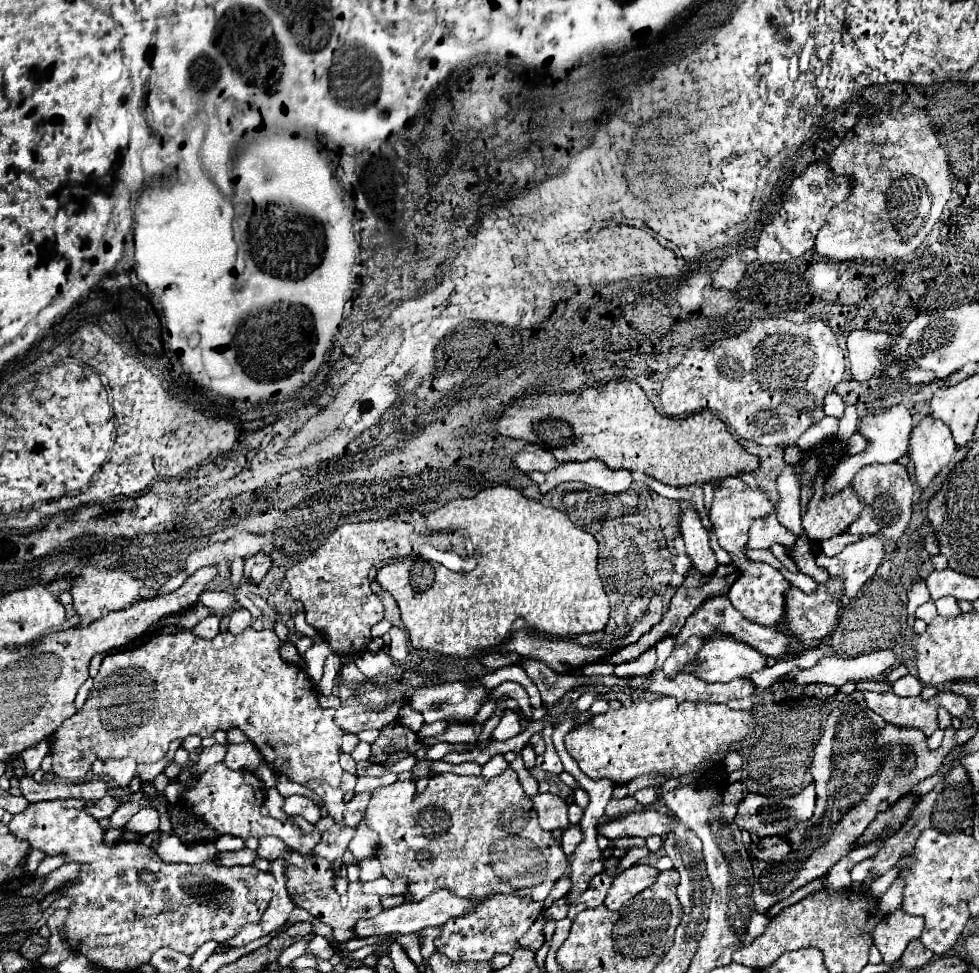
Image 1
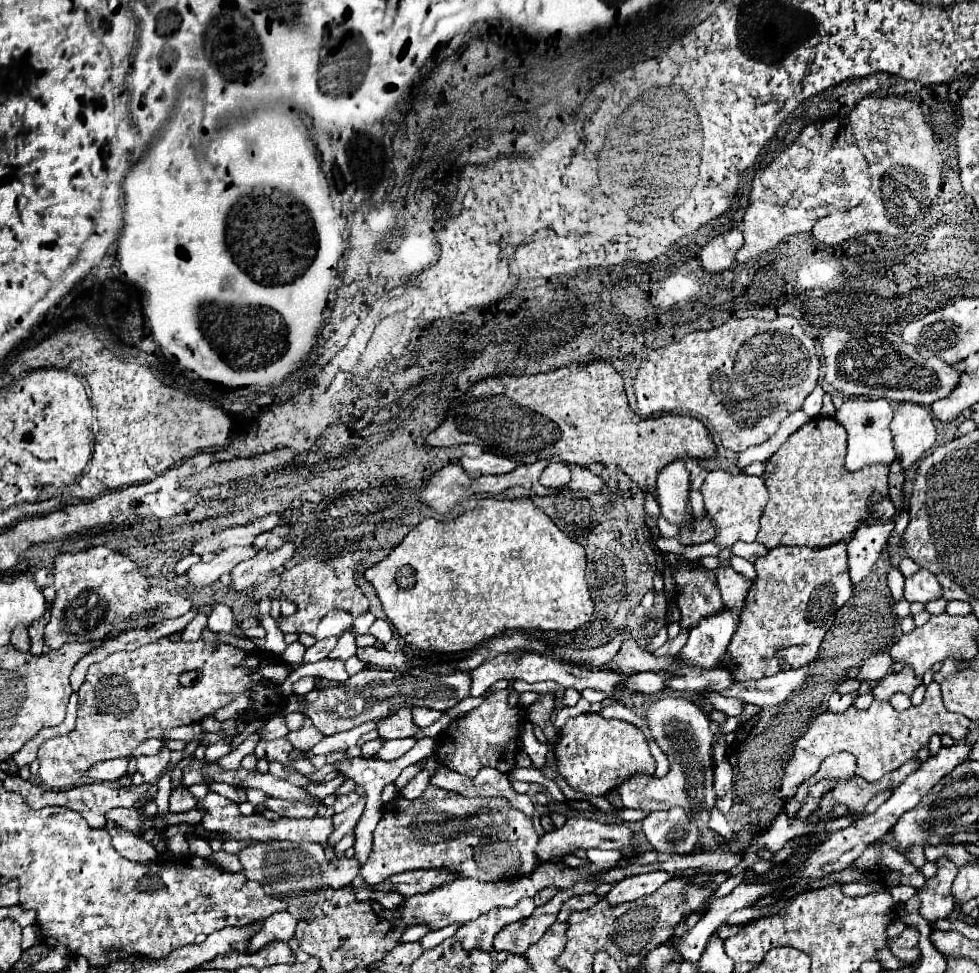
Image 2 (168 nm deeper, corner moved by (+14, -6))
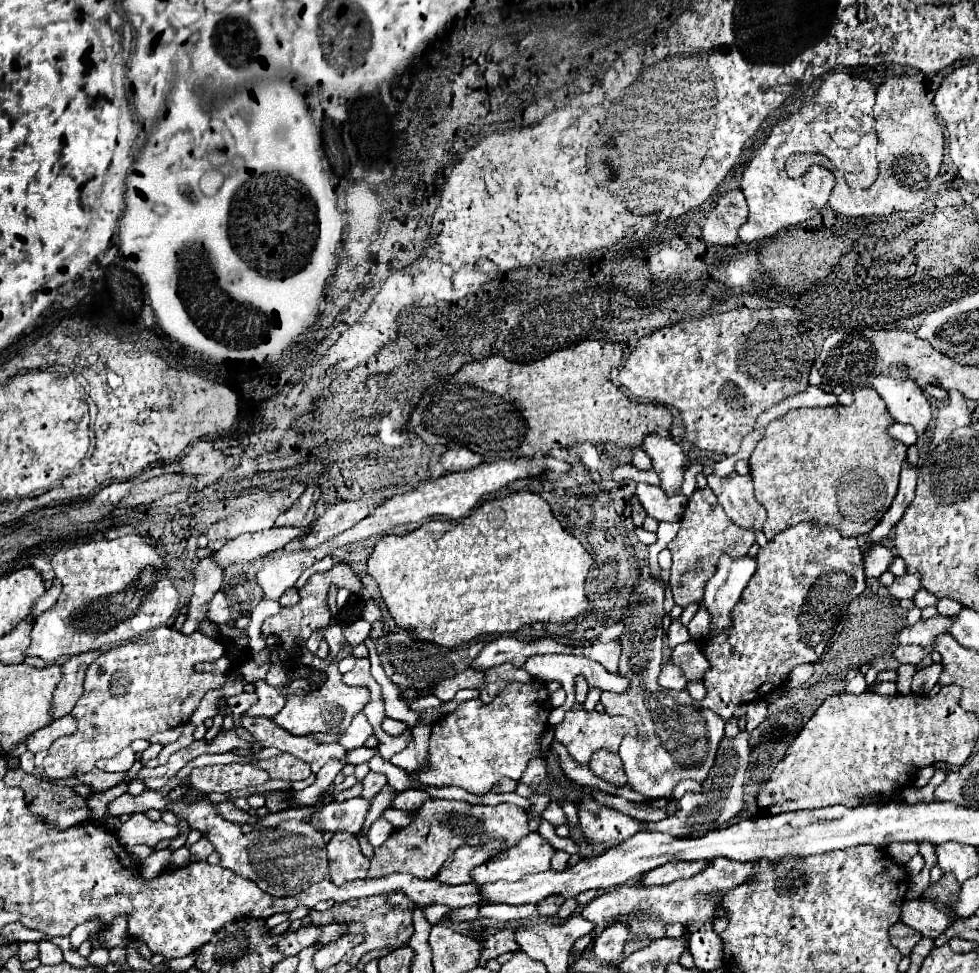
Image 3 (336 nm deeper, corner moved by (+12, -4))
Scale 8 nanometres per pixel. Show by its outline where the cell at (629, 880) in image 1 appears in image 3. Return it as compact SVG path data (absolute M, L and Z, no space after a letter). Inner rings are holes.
M684 861L684 863L666 863L664 867L656 867L652 871L648 871L642 879L642 885L652 887L652 885L668 885L672 881L678 879L688 879L698 875L700 871L704 871L708 863L700 863L700 861Z

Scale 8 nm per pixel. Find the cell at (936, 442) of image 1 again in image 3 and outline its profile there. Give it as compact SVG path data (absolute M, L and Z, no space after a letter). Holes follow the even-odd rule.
M880 375L872 379L872 387L884 399L890 415L898 423L910 423L918 435L926 431L932 417L930 403L912 377L904 375L902 379L892 379Z

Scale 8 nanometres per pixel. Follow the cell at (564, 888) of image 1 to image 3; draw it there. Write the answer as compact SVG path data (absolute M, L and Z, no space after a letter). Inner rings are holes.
M528 833L514 847L482 863L470 875L476 885L494 883L500 879L518 881L528 873L548 871L552 855L554 855L554 849L538 833Z

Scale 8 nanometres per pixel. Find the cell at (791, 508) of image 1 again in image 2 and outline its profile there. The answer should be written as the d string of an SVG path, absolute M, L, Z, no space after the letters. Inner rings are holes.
M892 521L886 523L870 523L862 525L854 535L852 541L846 545L848 551L848 571L850 571L850 581L856 585L860 583L872 569L874 561L878 559L884 543L890 537L890 531L894 529Z

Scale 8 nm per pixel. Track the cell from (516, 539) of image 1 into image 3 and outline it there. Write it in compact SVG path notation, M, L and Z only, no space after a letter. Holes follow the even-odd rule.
M514 491L506 497L500 499L488 499L484 501L478 509L474 509L468 517L464 517L462 521L428 521L422 527L418 527L416 531L396 537L396 535L384 535L376 541L372 555L368 557L368 573L376 579L378 587L380 587L380 595L386 601L386 607L390 611L390 615L394 617L394 621L398 623L398 627L416 633L420 639L426 639L430 643L442 645L442 647L456 647L462 645L466 641L472 641L478 635L486 635L486 633L514 633L518 631L522 625L532 625L536 621L544 621L544 623L566 623L574 617L578 617L580 613L586 611L588 607L588 597L586 597L586 579L588 579L588 571L592 565L592 557L590 553L582 547L582 543L568 533L560 521L554 517L550 505L536 493L530 491Z

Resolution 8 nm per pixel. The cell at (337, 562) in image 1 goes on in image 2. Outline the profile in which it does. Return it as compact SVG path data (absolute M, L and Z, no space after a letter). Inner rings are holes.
M328 543L324 549L314 553L310 559L304 559L296 565L290 565L282 571L280 591L288 601L294 601L298 605L298 611L290 619L280 621L280 629L284 633L316 633L316 621L320 621L328 611L334 609L346 609L352 617L360 617L368 611L368 599L356 585L354 573L360 561L368 559L372 551L358 549L358 551L342 551L340 545Z

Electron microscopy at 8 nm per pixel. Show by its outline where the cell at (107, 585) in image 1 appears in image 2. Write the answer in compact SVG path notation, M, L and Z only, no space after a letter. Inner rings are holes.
M92 547L82 553L60 551L54 567L54 589L56 599L50 611L50 621L44 627L44 639L48 647L58 649L68 641L92 641L102 639L110 631L110 623L120 623L132 613L156 611L150 621L136 621L136 627L148 627L162 619L174 619L192 609L192 601L178 595L178 591L168 591L152 585L148 577L140 575L136 563L116 549Z

